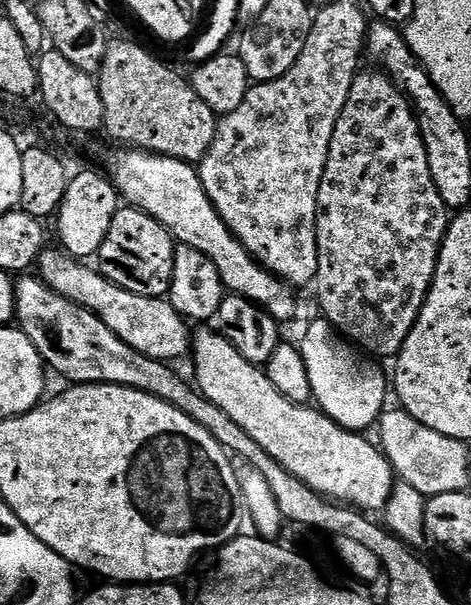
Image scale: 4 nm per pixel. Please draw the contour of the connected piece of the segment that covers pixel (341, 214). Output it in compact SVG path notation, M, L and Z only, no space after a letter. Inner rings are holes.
M381 70L375 72L359 71L352 82L352 90L348 94L348 102L344 102L344 110L336 122L336 130L332 134L332 146L328 154L328 162L324 170L324 178L320 182L318 195L318 209L316 210L316 242L318 243L318 268L314 290L318 296L320 312L335 329L351 343L354 343L365 353L383 360L382 358L395 359L404 342L411 333L412 326L420 314L434 280L438 255L446 237L446 230L450 227L452 216L448 211L444 198L436 190L436 182L432 182L432 170L428 170L428 154L424 146L424 138L420 134L418 115L410 105L406 93Z

